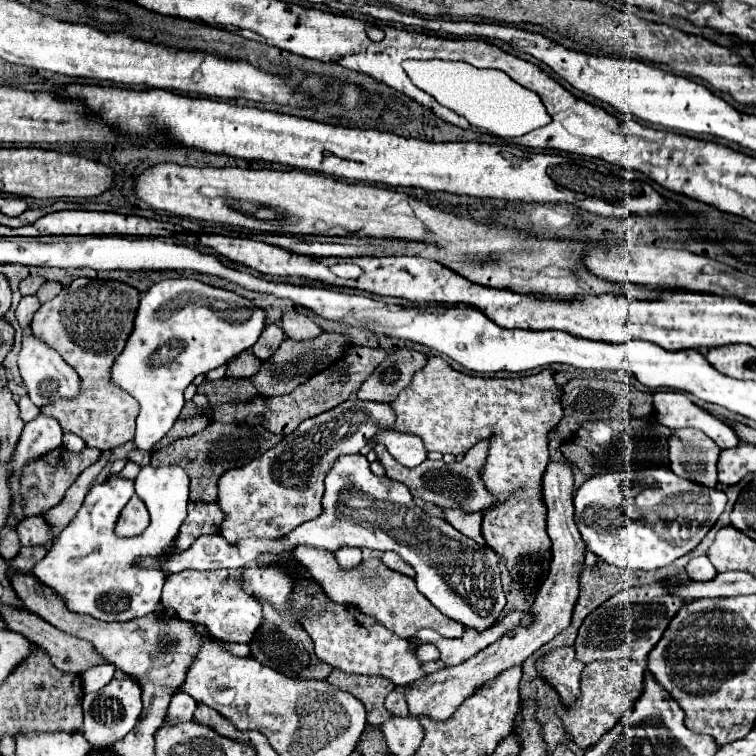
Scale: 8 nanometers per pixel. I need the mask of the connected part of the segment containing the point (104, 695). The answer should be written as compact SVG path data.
M124 678L124 680L110 680L104 688L86 694L82 698L84 708L84 726L82 734L92 744L92 748L108 748L114 742L122 740L138 722L140 710L142 710L142 698L140 698L140 686L138 682Z

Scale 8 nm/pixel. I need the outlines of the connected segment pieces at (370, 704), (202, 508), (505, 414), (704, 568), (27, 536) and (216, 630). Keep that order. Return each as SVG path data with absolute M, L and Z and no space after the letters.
M332 670L328 682L342 692L350 692L364 704L368 714L368 724L378 726L392 716L384 708L384 698L394 690L394 684L390 680L380 676L356 676L356 674Z
M190 502L188 516L174 540L176 550L186 550L202 534L220 534L224 512L218 502Z
M432 356L428 358L426 368L416 372L410 386L404 388L390 404L396 410L396 430L420 436L428 452L438 450L442 454L466 454L482 438L492 440L488 462L482 470L482 480L496 496L496 504L484 512L482 536L490 548L506 558L508 568L512 568L522 556L538 556L544 562L550 560L550 538L546 534L546 514L538 486L542 484L542 474L548 466L546 436L562 420L562 392L554 384L552 374L552 370L542 370L524 378L478 378L452 370L444 358Z
M698 556L698 558L692 558L686 566L686 574L692 578L692 580L710 580L716 576L716 568L712 568L710 560L704 558L704 556Z
M42 516L24 518L24 520L18 524L18 532L20 532L20 542L22 542L22 546L46 544L46 542L52 542L52 540L54 540L52 526L50 526Z
M184 570L178 574L168 574L162 590L162 606L174 610L180 618L190 620L194 624L202 624L208 628L208 632L226 642L250 642L256 634L256 630L262 626L264 614L262 604L244 592L240 586L226 584L226 578L232 572L216 570L216 572L196 572L196 570Z

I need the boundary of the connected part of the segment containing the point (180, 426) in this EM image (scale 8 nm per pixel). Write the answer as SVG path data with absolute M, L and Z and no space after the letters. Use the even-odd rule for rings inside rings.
M194 418L194 420L178 420L172 430L154 446L154 450L162 448L162 446L168 446L170 442L174 442L176 438L186 438L186 436L192 436L196 432L202 432L206 426L206 418Z

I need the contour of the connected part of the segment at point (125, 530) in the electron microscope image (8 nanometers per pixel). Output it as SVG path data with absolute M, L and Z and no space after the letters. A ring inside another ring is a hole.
M132 496L132 500L124 506L116 522L114 534L122 538L132 538L142 534L148 528L148 524L150 524L150 514L146 510L146 504L138 496Z

